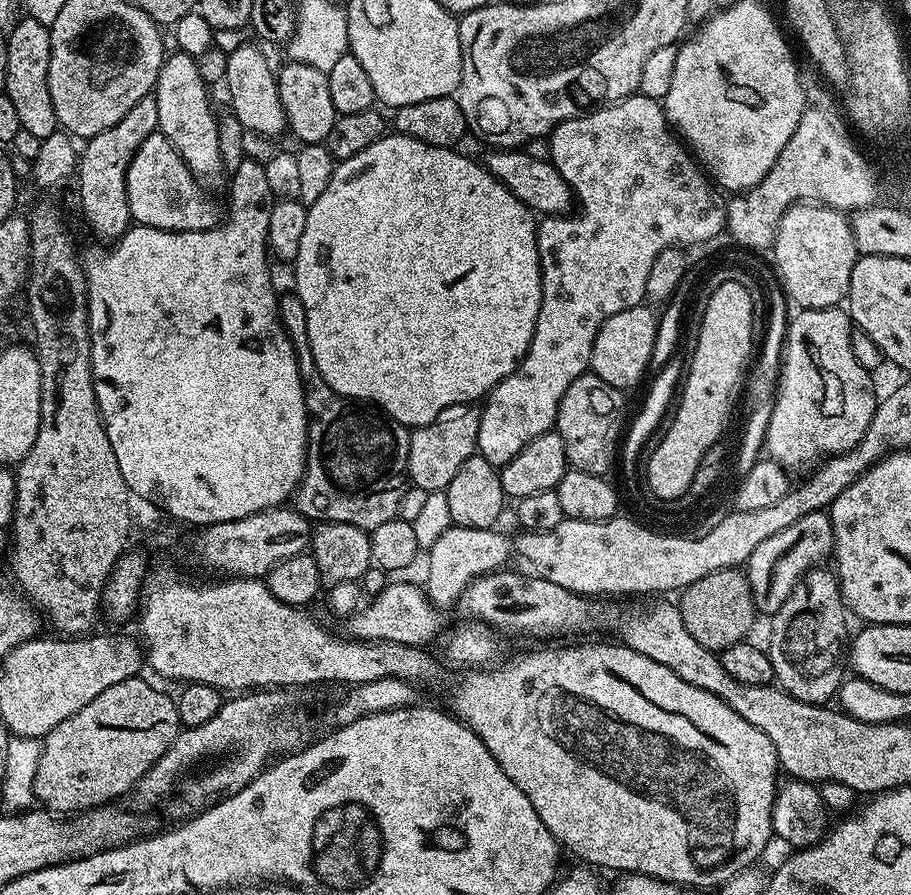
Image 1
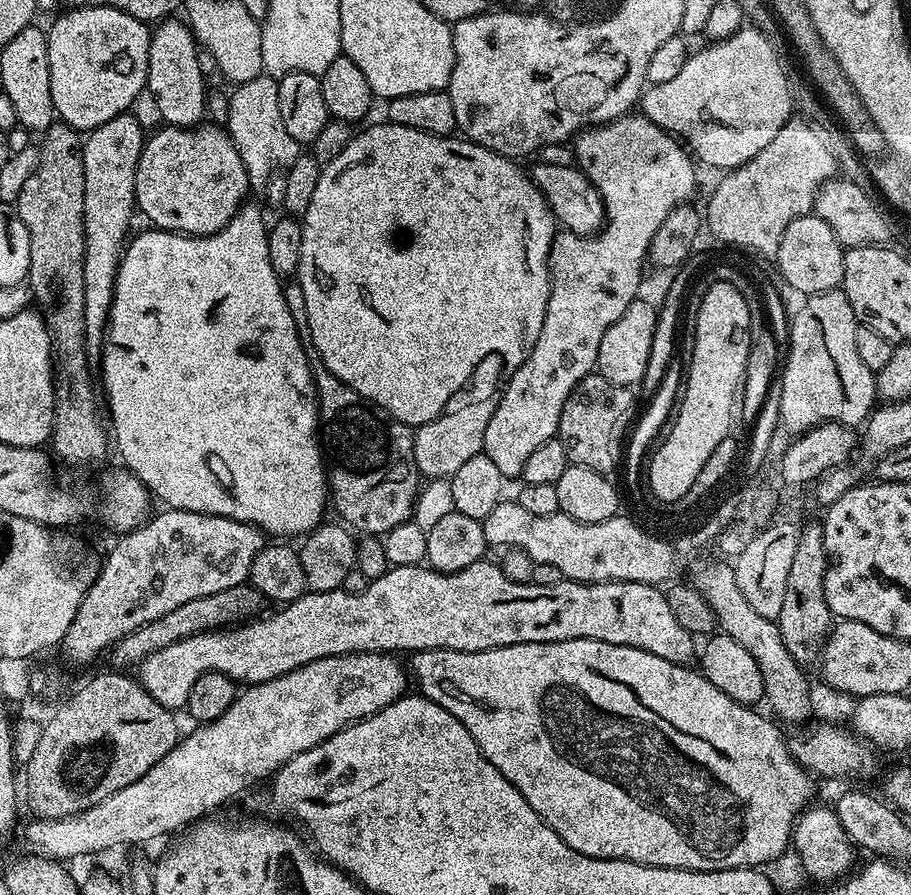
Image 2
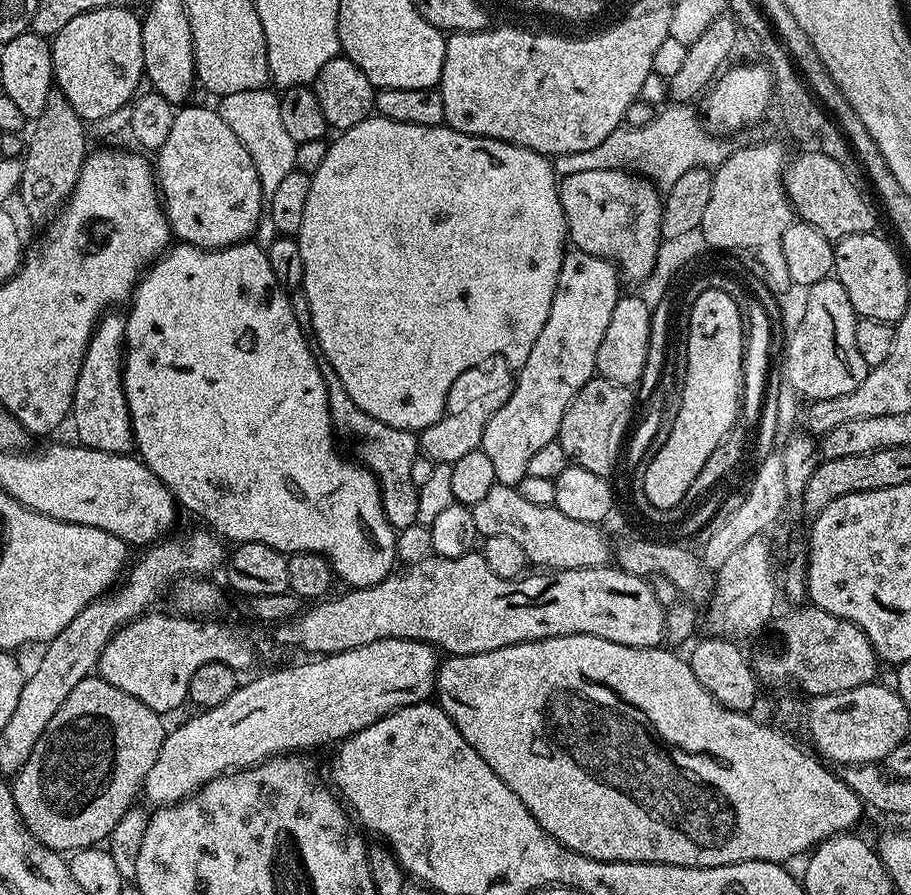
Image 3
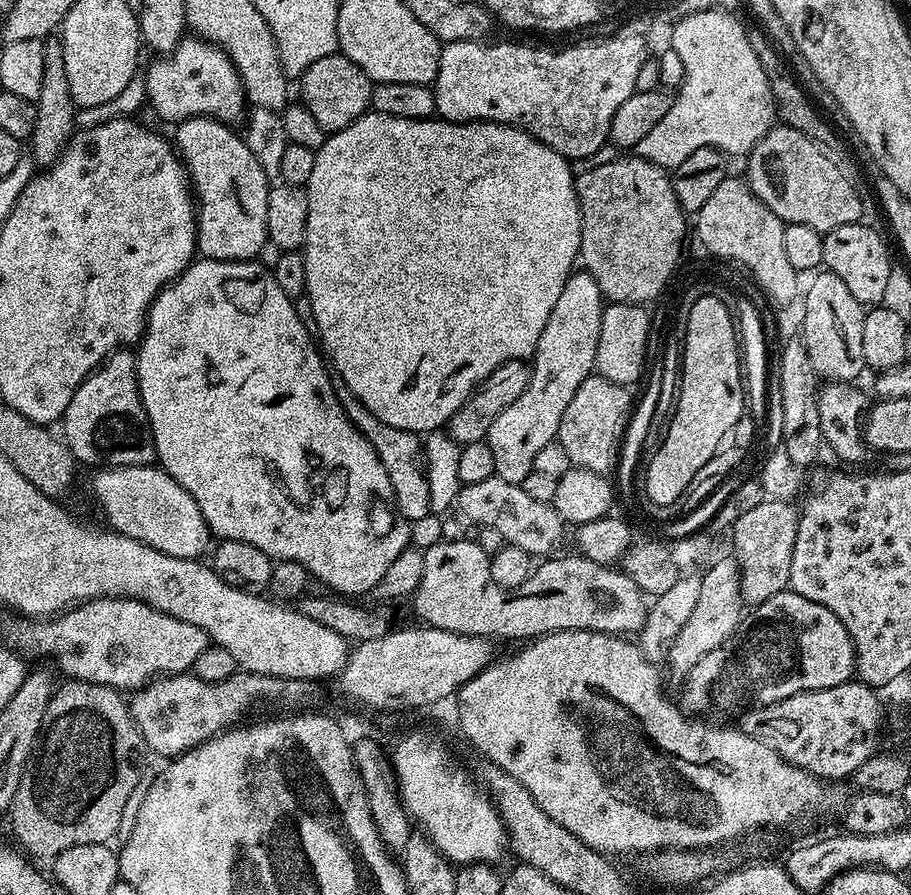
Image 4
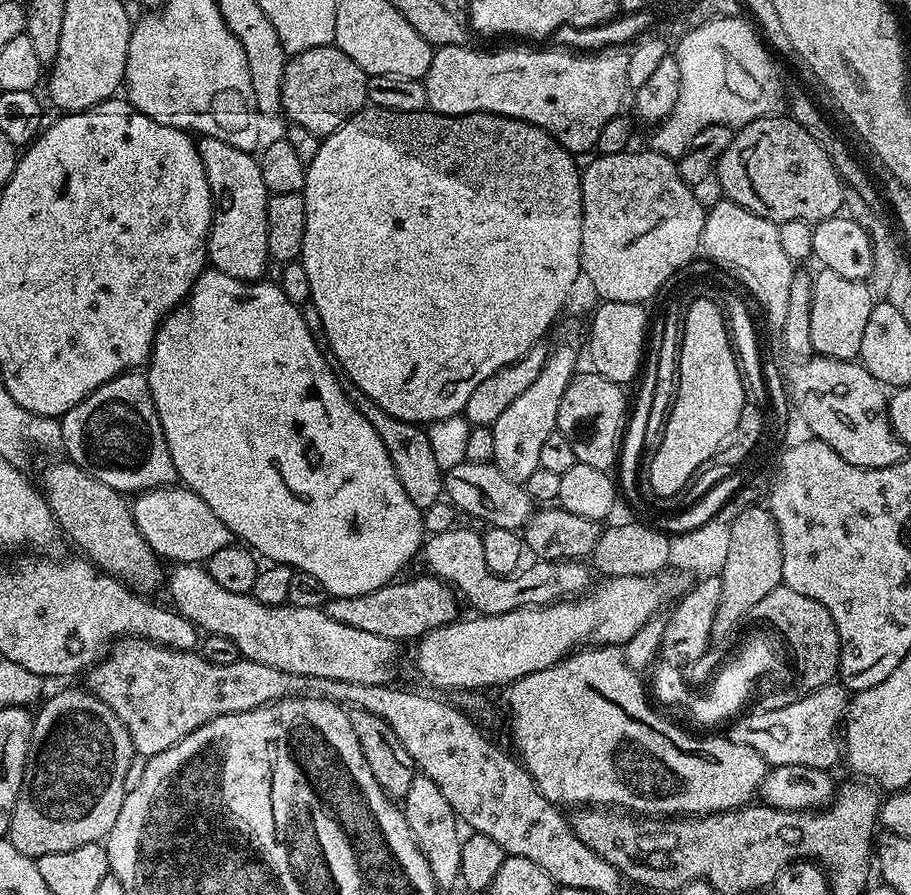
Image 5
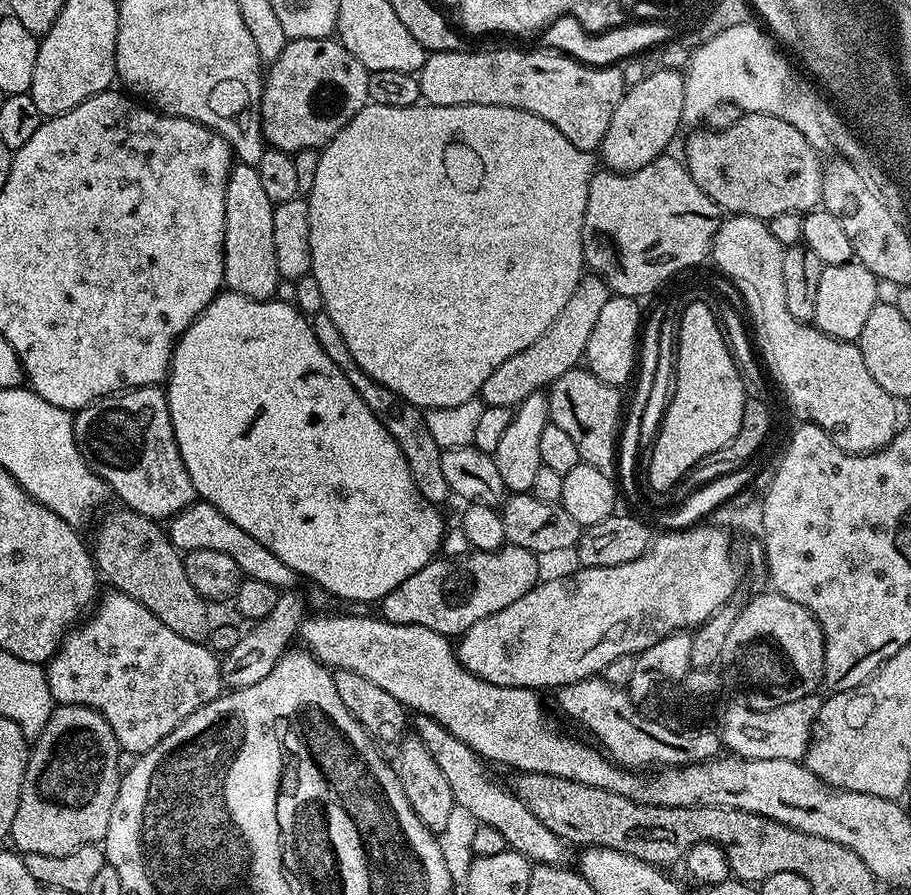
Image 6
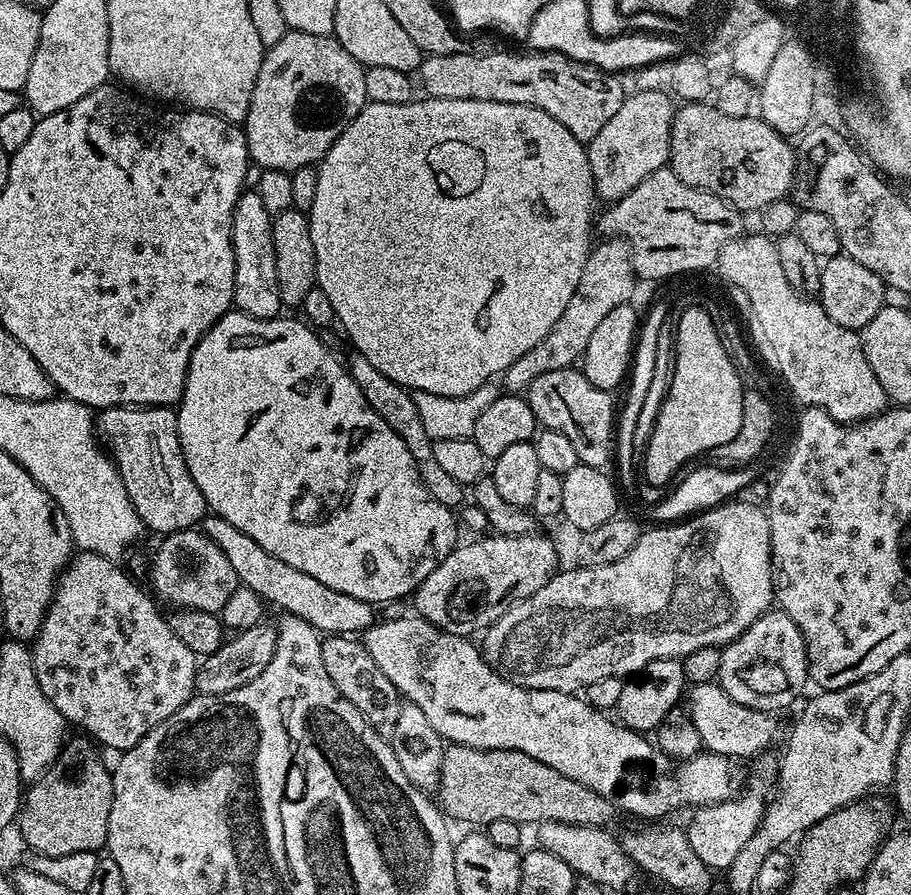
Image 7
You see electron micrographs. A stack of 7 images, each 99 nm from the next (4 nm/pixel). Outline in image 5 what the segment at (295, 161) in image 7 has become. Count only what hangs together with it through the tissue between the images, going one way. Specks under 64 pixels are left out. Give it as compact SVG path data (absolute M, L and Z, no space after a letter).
M327 44L314 50L297 52L287 61L281 84L281 106L283 115L288 115L296 125L286 132L286 138L290 146L294 146L294 151L298 158L302 158L305 166L311 162L314 154L318 154L321 138L338 131L351 116L357 116L367 104L368 76L342 49Z

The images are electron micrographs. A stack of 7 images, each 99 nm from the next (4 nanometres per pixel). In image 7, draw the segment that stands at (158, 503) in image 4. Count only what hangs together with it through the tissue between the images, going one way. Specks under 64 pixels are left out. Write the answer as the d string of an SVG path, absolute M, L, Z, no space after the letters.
M215 514L205 515L202 531L226 554L230 566L234 566L234 574L241 585L249 587L269 605L274 604L289 616L302 618L302 622L310 622L321 634L363 634L374 623L373 605L362 602L358 598L350 598L350 594L342 594L342 590L330 590L330 586L322 586L318 578L310 578L310 574L302 574L302 570L294 570L294 566L282 562L282 558L274 558L254 538L242 534L238 526L230 526L226 518Z

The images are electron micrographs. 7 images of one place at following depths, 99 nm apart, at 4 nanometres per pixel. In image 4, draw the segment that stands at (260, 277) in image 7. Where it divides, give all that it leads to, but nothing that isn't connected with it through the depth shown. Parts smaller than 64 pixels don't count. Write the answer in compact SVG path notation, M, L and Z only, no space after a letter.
M195 116L175 125L174 147L188 169L190 187L196 210L196 246L201 257L209 260L256 260L264 243L266 230L266 198L270 176L264 172L258 158L251 153L245 137L235 127L209 116Z

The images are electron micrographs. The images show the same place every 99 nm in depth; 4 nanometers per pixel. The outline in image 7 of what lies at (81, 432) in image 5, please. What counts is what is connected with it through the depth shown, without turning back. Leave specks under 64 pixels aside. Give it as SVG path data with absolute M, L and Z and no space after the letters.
M171 407L102 408L95 417L94 427L99 443L106 449L108 455L112 457L112 463L120 471L120 477L126 486L126 494L130 494L130 502L134 502L134 510L138 510L138 518L142 518L144 527L149 533L181 532L187 528L196 528L203 521L206 515L204 495L202 490L198 490L198 482L190 478L190 470L186 466L186 458L180 445L176 414Z

